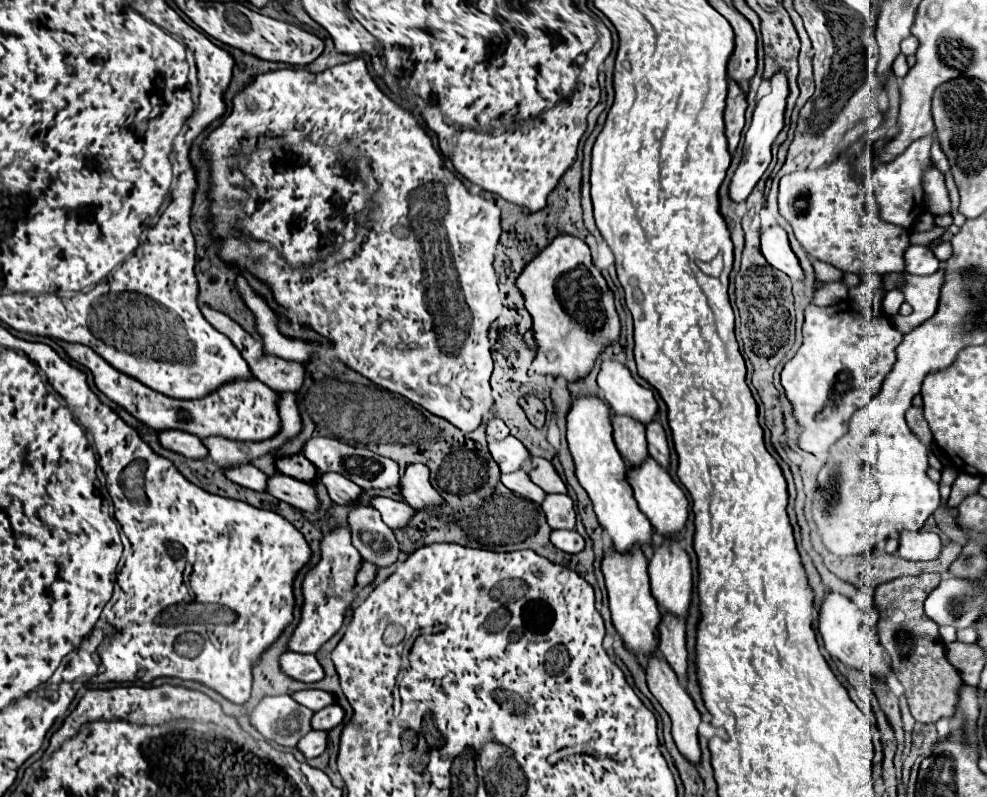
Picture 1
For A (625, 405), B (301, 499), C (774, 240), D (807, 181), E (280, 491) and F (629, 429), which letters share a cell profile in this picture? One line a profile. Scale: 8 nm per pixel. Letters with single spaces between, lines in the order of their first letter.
A
B E
C
D
F

